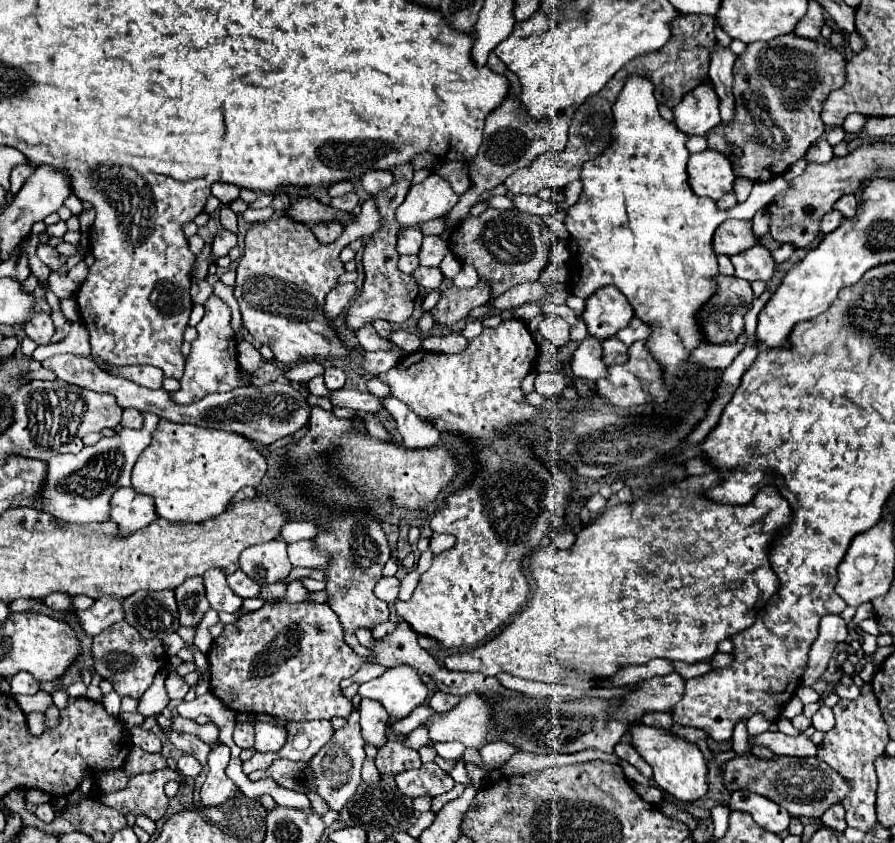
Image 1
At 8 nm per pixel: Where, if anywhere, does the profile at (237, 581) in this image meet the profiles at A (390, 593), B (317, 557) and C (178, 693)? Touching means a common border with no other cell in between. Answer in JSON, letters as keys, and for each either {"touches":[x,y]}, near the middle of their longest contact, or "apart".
{"A":"apart","B":"apart","C":"apart"}

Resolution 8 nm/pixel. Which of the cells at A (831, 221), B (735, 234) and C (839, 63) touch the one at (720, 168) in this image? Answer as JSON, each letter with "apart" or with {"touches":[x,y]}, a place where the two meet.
{"A":"apart","B":"apart","C":{"touches":[719,152]}}

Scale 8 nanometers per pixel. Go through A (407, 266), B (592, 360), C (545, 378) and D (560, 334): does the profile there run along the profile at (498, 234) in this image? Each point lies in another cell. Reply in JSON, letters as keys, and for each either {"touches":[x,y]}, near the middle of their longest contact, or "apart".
{"A":"apart","B":"apart","C":"apart","D":"apart"}

